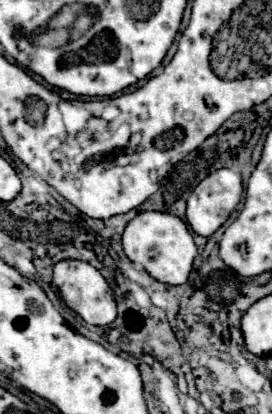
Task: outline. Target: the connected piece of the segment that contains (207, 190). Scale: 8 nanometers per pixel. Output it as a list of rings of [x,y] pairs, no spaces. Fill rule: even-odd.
[[[220,168],[212,174],[208,174],[190,194],[188,198],[188,208],[186,208],[186,218],[190,228],[200,234],[200,236],[212,236],[236,210],[238,202],[242,200],[242,178],[240,172],[230,170],[230,168]]]

